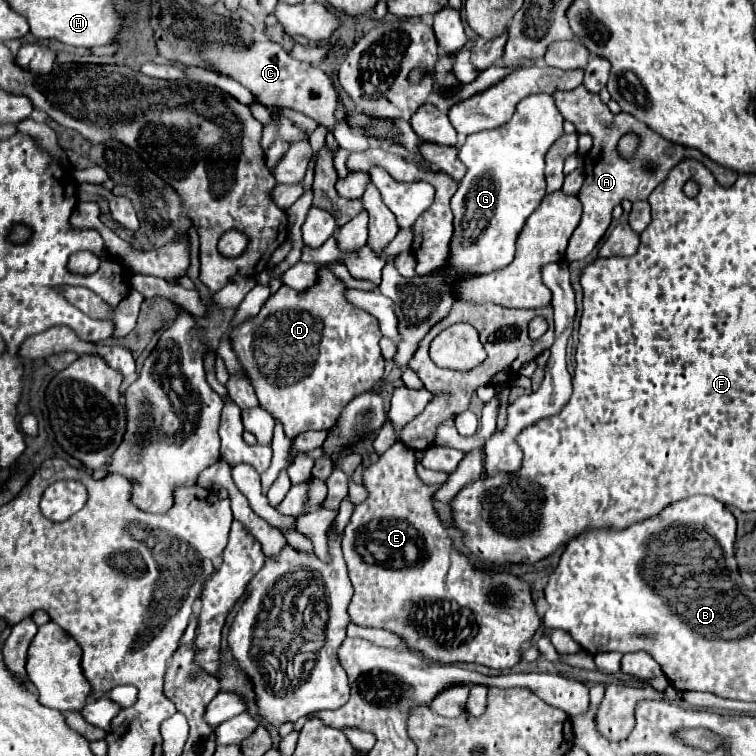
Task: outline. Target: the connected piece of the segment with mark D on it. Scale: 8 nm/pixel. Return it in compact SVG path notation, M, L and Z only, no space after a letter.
M321 265L319 281L315 281L311 289L295 291L287 285L281 285L281 289L265 301L255 317L243 321L229 333L231 349L245 369L261 401L261 407L267 409L273 419L283 423L289 439L309 429L329 431L351 397L363 391L371 391L383 377L385 359L379 349L379 341L383 337L379 323L375 317L371 317L371 313L347 301L347 289L349 287L339 277L335 277L327 265Z

